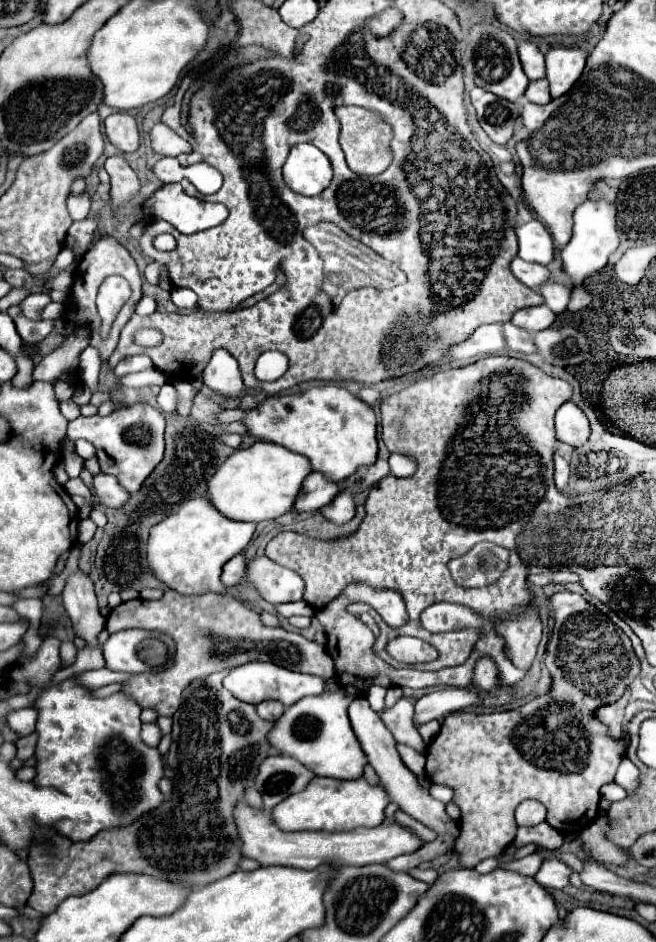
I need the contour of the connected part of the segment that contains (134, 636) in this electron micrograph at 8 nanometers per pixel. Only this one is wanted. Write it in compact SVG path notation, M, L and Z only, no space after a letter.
M121 630L109 636L103 644L103 656L109 670L117 672L149 672L151 666L141 662L137 648L147 638L158 638L166 644L168 656L174 656L176 646L174 641L166 634L147 630Z

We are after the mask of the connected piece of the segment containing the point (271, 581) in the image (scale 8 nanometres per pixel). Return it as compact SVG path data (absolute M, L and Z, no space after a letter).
M267 556L249 562L247 576L271 604L303 600L303 578L297 572L275 564Z

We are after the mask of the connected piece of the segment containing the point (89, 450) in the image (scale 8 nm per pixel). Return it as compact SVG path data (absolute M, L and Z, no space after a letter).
M75 440L75 450L77 450L77 454L79 454L83 460L95 456L95 448L93 448L93 444L87 442L87 440Z

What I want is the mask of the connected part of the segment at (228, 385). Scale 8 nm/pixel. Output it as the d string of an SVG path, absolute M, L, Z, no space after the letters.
M223 348L213 352L207 368L203 370L203 382L213 392L221 396L231 396L231 398L241 396L245 390L237 360Z

